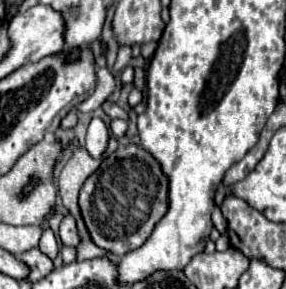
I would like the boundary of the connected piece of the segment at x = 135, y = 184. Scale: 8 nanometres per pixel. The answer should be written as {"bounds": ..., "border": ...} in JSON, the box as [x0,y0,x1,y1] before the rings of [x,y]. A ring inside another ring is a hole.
{"bounds":[78,145,168,257],"border":[[[120,145],[102,161],[100,169],[86,179],[78,205],[92,241],[106,253],[122,257],[138,249],[168,211],[168,179],[148,151],[138,145]]]}

